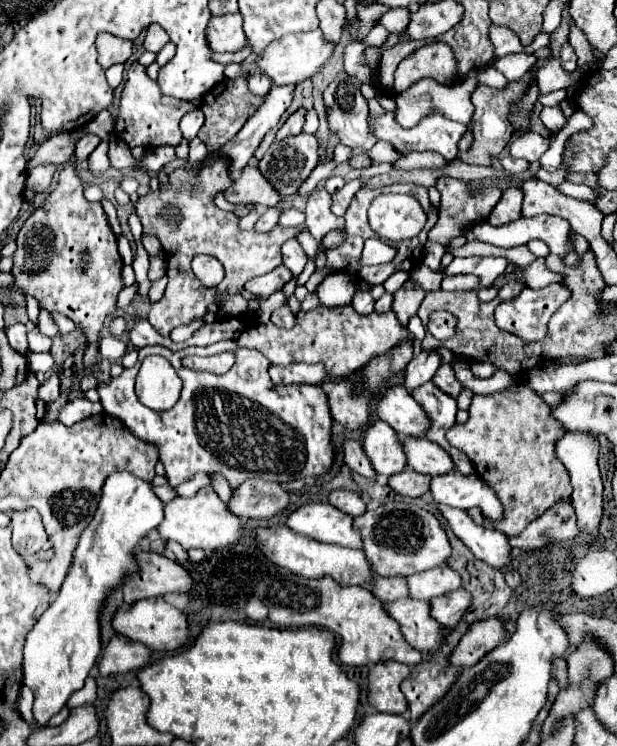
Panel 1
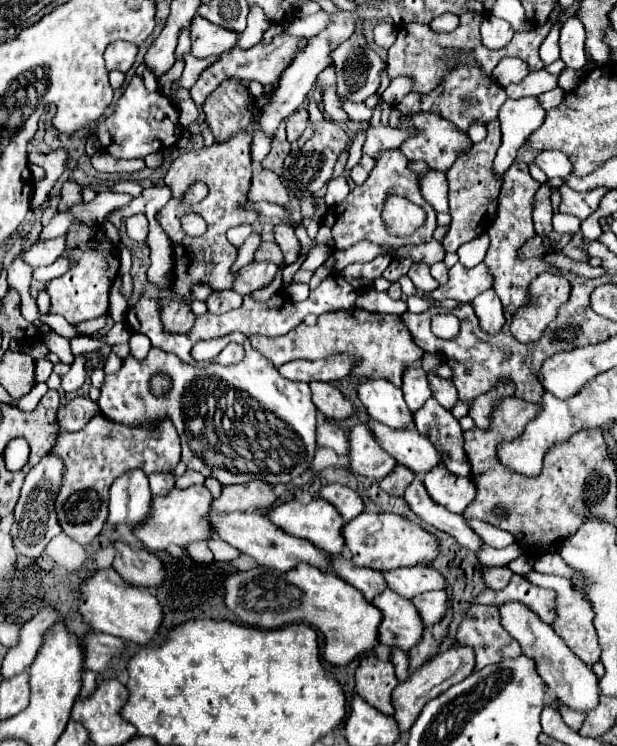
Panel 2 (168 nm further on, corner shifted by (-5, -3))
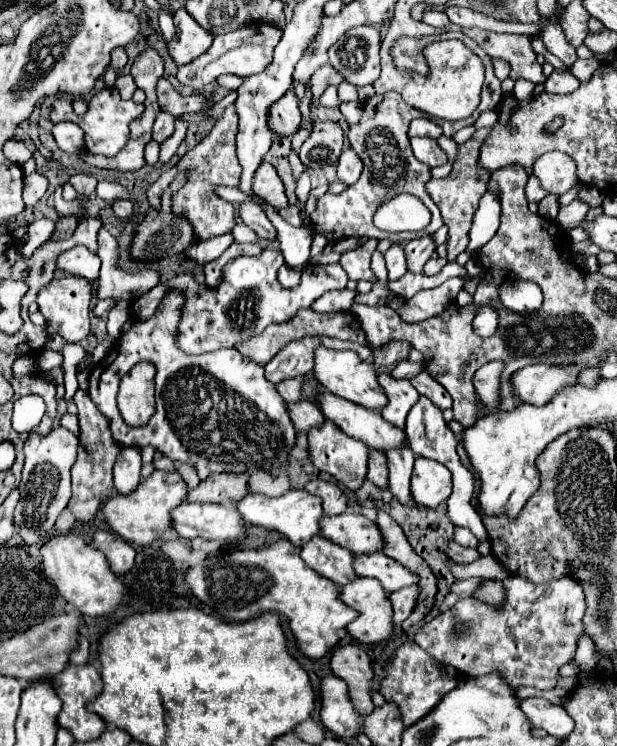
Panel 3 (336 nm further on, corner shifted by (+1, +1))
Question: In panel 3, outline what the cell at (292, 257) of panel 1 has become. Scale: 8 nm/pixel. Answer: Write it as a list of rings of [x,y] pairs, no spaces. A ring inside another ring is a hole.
[[[241,202],[237,208],[237,216],[243,220],[243,224],[247,224],[257,236],[261,238],[269,238],[275,240],[277,238],[277,230],[273,228],[273,224],[269,222],[269,218],[265,216],[265,212],[253,204],[253,202]]]

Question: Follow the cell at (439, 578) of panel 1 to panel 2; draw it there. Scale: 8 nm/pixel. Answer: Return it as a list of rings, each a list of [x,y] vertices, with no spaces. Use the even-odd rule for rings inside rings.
[[[413,566],[413,568],[397,568],[385,572],[385,580],[391,590],[401,594],[403,598],[415,598],[417,594],[431,590],[445,590],[447,582],[443,574],[431,566]]]

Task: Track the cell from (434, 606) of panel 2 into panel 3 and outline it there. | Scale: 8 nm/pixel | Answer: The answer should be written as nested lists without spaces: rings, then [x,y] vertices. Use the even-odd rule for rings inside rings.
[[[407,586],[403,590],[397,590],[393,594],[389,594],[391,606],[393,606],[393,622],[401,624],[415,608],[417,602],[417,586]]]

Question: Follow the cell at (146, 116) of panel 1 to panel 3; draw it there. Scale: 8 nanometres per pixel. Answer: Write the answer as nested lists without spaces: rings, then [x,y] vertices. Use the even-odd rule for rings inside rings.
[[[103,88],[99,94],[95,94],[89,100],[89,110],[83,115],[76,115],[72,108],[70,98],[57,98],[51,104],[51,122],[71,121],[81,126],[85,132],[85,146],[91,154],[103,154],[103,156],[115,156],[129,140],[129,122],[141,116],[145,110],[143,104],[135,104],[133,100],[123,100],[117,92],[117,88]]]

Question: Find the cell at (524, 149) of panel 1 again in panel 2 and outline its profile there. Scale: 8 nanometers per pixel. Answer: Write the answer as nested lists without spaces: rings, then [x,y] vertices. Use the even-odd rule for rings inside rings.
[[[543,150],[533,160],[549,178],[565,178],[571,174],[571,162],[563,152]]]

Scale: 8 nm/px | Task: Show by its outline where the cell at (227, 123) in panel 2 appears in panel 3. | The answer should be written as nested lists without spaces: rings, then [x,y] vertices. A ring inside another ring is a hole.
[[[161,78],[157,84],[157,96],[159,96],[161,110],[173,116],[195,114],[195,112],[201,112],[201,108],[205,106],[205,98],[201,94],[181,96],[165,78]]]

